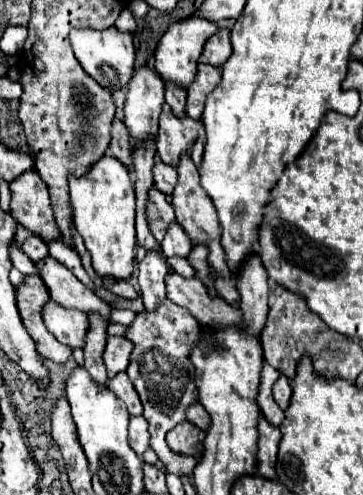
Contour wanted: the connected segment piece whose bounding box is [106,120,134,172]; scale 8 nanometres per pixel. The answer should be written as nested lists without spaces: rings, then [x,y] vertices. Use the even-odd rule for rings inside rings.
[[[114,120],[112,124],[112,142],[108,146],[108,156],[114,156],[116,160],[120,160],[128,172],[134,172],[134,166],[132,166],[132,144],[130,144],[130,134],[126,130],[126,126],[120,122],[120,120]]]

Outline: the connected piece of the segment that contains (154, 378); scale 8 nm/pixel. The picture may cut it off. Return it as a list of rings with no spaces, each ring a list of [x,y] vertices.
[[[164,300],[154,310],[144,310],[136,314],[134,322],[128,326],[124,338],[128,338],[134,344],[134,350],[130,354],[130,364],[126,368],[128,378],[132,380],[140,402],[144,406],[144,418],[148,420],[148,432],[150,432],[150,446],[156,450],[158,458],[164,462],[168,472],[174,474],[192,474],[196,466],[194,456],[174,454],[168,446],[164,436],[174,428],[176,424],[186,420],[186,408],[192,402],[198,402],[198,390],[194,384],[194,366],[188,360],[188,350],[192,350],[194,340],[198,340],[200,324],[192,314],[176,306],[170,300]]]

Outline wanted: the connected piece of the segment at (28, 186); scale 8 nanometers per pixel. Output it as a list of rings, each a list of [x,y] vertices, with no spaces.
[[[36,170],[24,172],[10,186],[12,202],[10,216],[22,224],[26,230],[40,236],[44,242],[54,242],[60,238],[60,230],[54,222],[48,186],[42,182]]]

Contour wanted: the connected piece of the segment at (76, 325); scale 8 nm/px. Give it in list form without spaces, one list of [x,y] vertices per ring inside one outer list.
[[[48,300],[42,308],[42,318],[46,328],[56,336],[58,342],[70,348],[82,348],[88,330],[86,314],[74,308],[64,308],[54,300]]]

